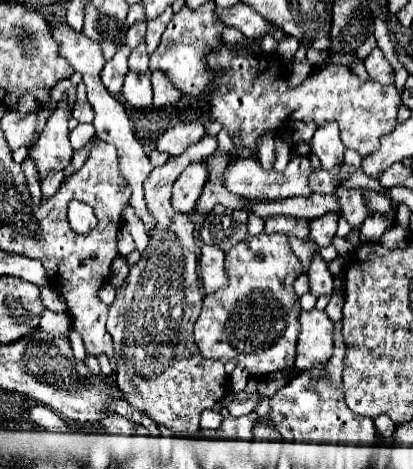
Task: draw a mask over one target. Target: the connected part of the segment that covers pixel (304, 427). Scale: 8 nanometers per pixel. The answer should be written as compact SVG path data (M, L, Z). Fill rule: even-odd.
M341 323L335 325L335 353L325 367L317 367L309 373L301 373L281 387L271 399L269 421L279 431L283 441L307 441L307 443L357 443L375 445L379 441L375 423L369 417L353 413L343 399L341 375L343 375L345 343L341 341ZM307 437L307 439L299 439Z

